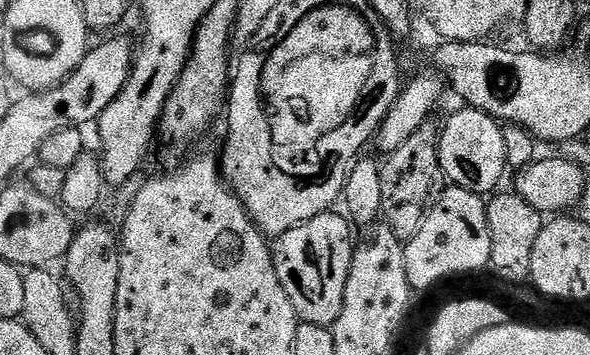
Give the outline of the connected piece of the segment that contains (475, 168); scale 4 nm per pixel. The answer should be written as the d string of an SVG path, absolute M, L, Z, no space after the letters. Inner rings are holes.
M475 107L460 108L464 109L458 110L445 123L444 129L442 125L439 130L440 166L445 178L455 188L481 195L491 194L497 188L495 185L503 179L504 171L509 168L501 122Z

